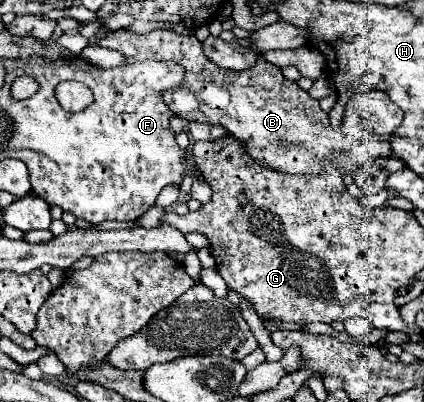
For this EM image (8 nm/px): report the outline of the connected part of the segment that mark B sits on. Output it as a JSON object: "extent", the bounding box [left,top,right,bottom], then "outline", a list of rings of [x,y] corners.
{"extent":[101,30,403,174],"outline":[[[117,30],[117,32],[107,32],[105,38],[101,40],[101,46],[121,52],[125,56],[127,64],[141,62],[141,60],[173,60],[173,62],[181,64],[187,72],[185,82],[177,90],[169,90],[163,94],[163,100],[167,102],[171,112],[187,122],[199,120],[199,122],[209,122],[209,124],[217,124],[217,122],[223,124],[231,136],[235,136],[237,140],[241,140],[247,146],[247,152],[253,154],[253,158],[259,164],[279,170],[279,172],[319,174],[321,168],[315,160],[329,158],[331,150],[345,152],[345,156],[335,158],[335,166],[339,168],[341,174],[351,172],[359,166],[367,166],[373,160],[377,160],[379,156],[391,156],[391,136],[403,120],[401,108],[397,108],[397,104],[393,104],[393,100],[389,100],[389,96],[385,96],[385,92],[363,92],[363,94],[355,94],[347,102],[343,128],[333,130],[327,120],[327,114],[319,108],[319,102],[315,98],[311,98],[309,92],[301,90],[297,86],[297,82],[287,80],[281,74],[279,66],[273,66],[259,56],[255,66],[249,70],[243,70],[243,72],[217,68],[217,64],[213,64],[203,54],[203,50],[197,48],[197,38],[193,34],[181,36],[173,30],[153,30],[149,34],[133,34],[127,30]]]}

